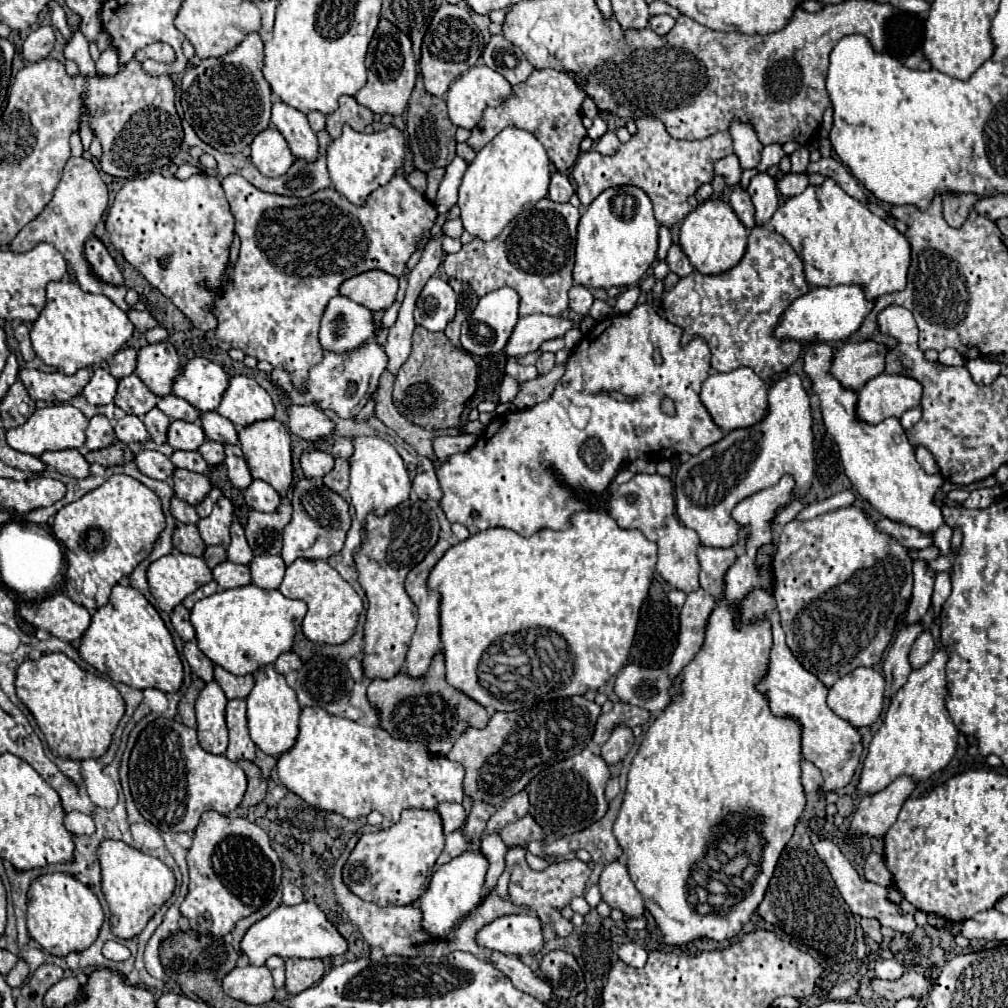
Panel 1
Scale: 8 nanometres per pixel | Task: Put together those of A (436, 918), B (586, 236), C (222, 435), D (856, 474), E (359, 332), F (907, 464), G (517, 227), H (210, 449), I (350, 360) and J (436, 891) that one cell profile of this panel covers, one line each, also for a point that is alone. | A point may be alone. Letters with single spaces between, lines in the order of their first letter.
A J
B
C
D F
E
G
H
I

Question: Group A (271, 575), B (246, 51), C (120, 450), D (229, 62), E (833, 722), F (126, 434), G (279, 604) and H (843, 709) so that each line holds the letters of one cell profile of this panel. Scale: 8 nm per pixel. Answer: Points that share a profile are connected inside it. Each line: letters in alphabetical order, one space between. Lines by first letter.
A
B D
C
E
F
G
H

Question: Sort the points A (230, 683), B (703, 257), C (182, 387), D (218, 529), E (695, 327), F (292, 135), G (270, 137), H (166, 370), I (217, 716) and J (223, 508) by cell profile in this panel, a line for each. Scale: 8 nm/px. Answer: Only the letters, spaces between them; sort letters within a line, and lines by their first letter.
A
B
C
D J
E
F
G
H
I

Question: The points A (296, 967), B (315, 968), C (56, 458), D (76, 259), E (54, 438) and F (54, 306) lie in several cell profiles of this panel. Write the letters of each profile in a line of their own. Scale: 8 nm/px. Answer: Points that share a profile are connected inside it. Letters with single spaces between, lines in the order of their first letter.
A B
C
D
E
F

